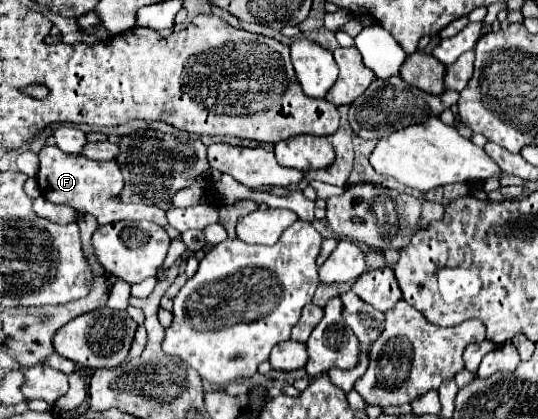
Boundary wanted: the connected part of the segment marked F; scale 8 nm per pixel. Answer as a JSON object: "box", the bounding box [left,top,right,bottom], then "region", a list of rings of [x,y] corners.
{"box":[37,145,168,227],"region":[[[44,145],[39,157],[39,172],[37,175],[40,191],[46,199],[52,203],[66,203],[74,207],[78,213],[88,213],[98,219],[100,225],[112,223],[112,221],[138,221],[146,219],[160,227],[168,227],[166,211],[156,205],[142,205],[142,203],[122,203],[116,201],[116,195],[124,187],[124,179],[120,173],[120,167],[116,167],[114,161],[94,161],[86,159],[82,155],[68,155],[60,151],[56,145]]]}

